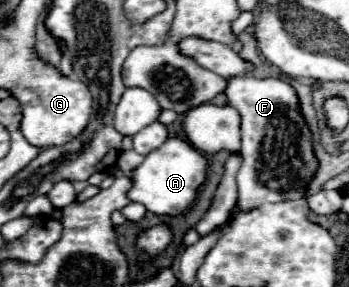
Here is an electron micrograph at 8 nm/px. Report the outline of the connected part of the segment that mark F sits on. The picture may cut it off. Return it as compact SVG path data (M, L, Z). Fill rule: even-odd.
M231 78L225 90L227 100L241 114L241 168L237 172L241 212L251 212L261 204L305 198L307 184L317 172L313 136L299 110L297 90L279 78Z

